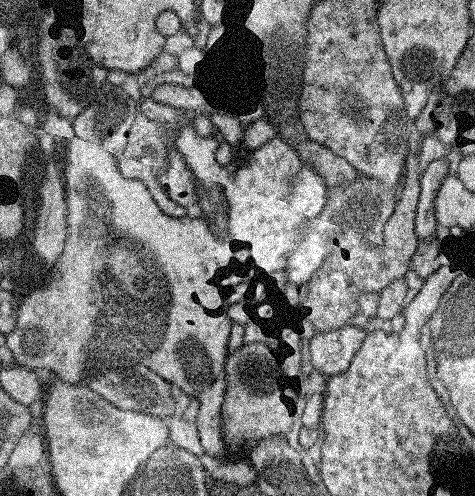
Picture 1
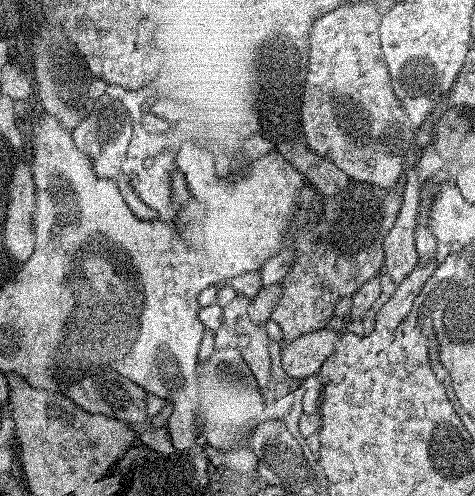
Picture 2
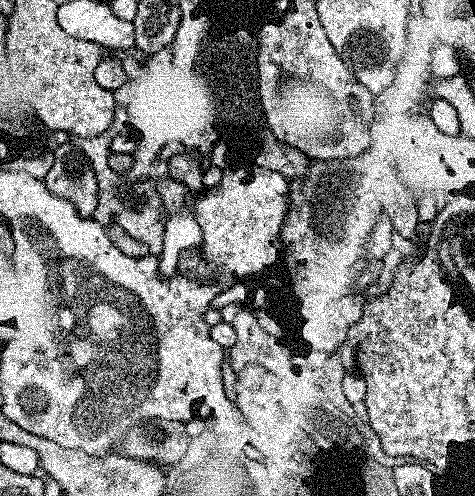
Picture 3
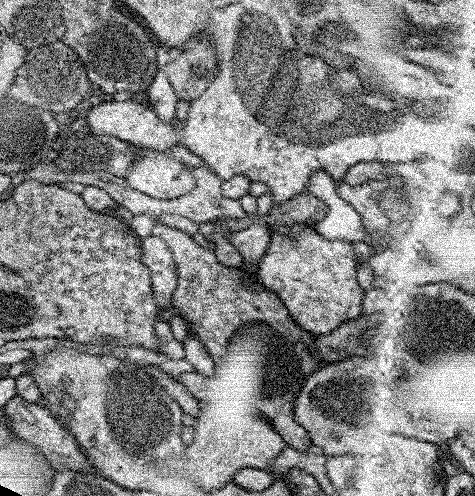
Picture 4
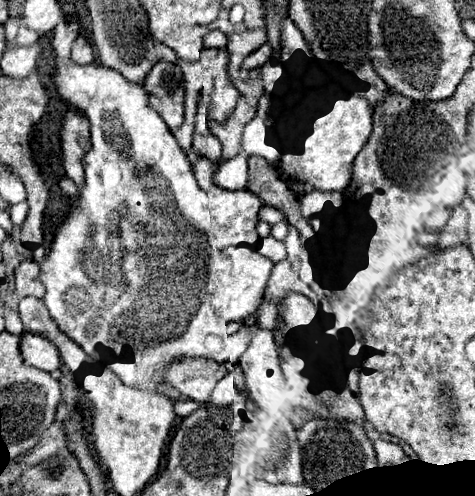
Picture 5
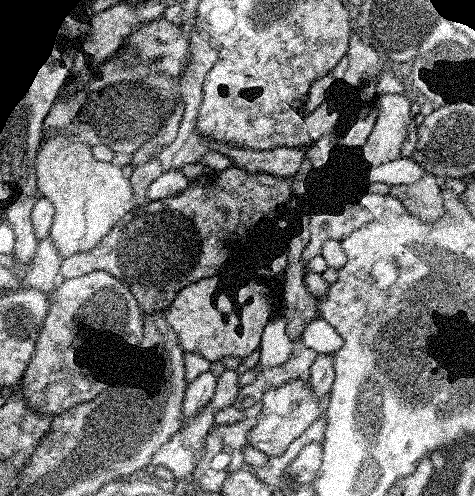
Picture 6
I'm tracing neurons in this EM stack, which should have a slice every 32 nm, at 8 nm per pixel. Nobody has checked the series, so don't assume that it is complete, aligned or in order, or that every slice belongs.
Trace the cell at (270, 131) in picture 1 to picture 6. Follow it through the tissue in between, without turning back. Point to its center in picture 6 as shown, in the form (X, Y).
(195, 363)

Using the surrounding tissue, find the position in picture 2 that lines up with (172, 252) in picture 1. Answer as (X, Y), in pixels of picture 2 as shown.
(144, 255)

